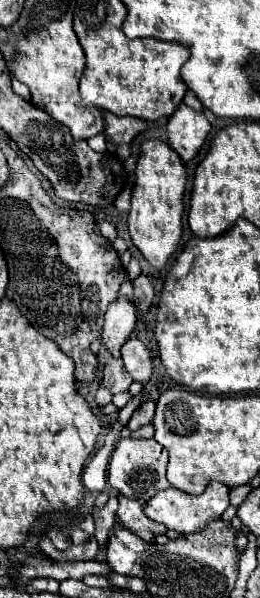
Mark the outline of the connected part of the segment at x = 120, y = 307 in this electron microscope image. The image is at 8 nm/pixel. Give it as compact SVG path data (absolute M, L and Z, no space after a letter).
M119 296L115 302L109 304L105 312L105 324L101 334L103 346L113 356L119 356L119 350L131 336L133 328L135 328L135 310L123 296Z

